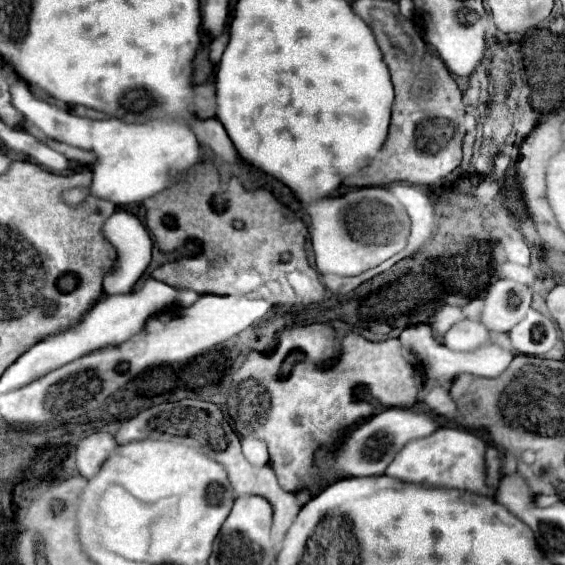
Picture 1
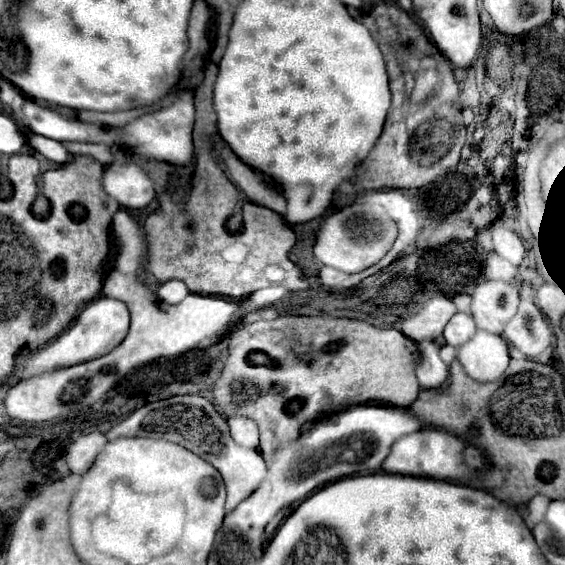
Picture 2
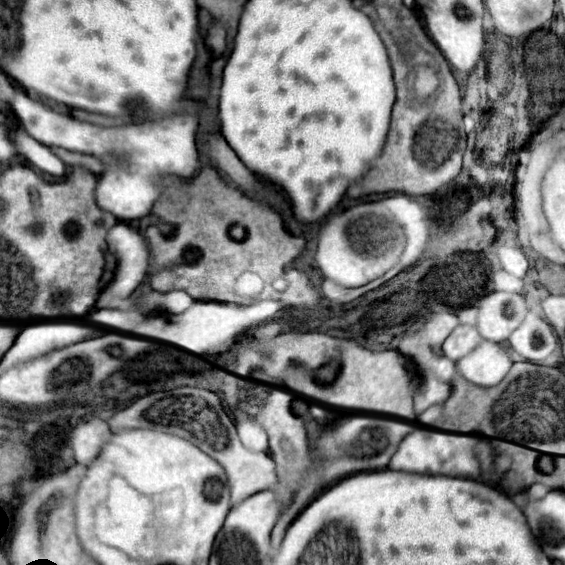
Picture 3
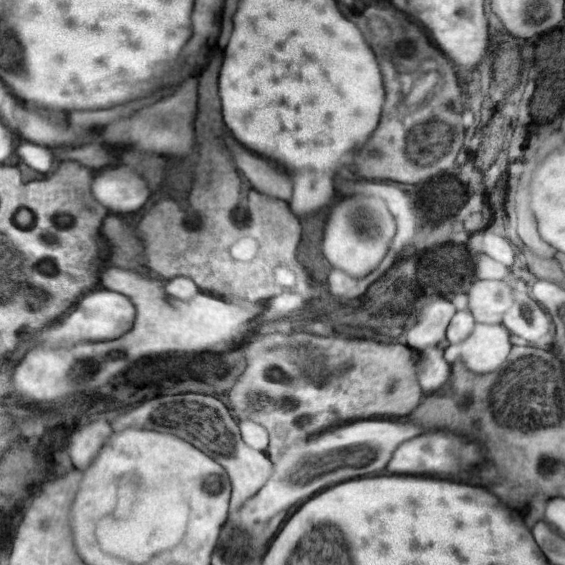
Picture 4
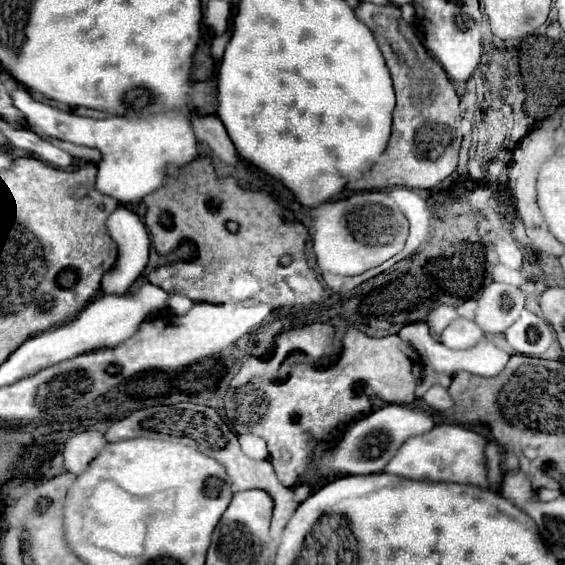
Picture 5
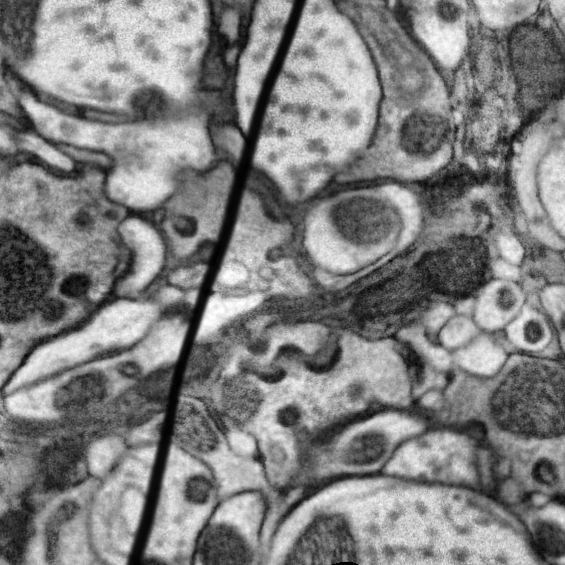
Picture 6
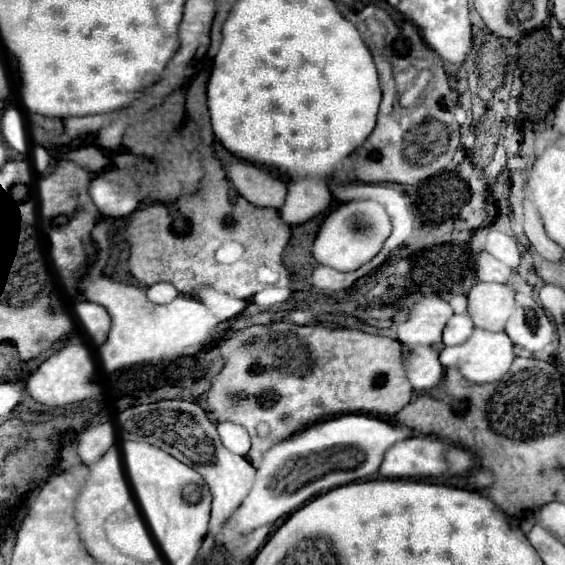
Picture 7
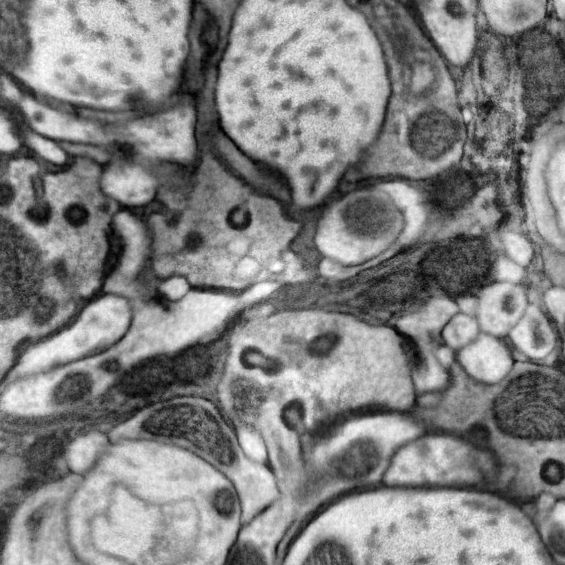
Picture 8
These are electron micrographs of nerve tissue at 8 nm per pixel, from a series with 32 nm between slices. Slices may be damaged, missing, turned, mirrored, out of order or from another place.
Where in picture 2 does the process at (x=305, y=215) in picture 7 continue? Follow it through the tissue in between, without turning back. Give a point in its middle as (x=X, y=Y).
(x=302, y=92)

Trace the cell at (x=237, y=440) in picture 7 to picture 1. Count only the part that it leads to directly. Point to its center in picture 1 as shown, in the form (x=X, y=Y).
(x=255, y=452)

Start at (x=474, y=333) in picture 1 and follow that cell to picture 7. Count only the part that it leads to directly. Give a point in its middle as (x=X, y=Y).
(x=460, y=326)

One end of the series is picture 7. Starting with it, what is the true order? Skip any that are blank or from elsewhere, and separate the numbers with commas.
7, 4, 2, 8, 3, 6, 5, 1

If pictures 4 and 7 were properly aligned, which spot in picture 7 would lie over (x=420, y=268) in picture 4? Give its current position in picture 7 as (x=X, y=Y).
(x=416, y=266)

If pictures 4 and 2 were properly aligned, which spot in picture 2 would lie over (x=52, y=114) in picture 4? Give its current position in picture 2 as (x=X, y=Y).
(x=63, y=113)

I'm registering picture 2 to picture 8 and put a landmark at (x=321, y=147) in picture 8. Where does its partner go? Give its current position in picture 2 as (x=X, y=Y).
(x=317, y=161)

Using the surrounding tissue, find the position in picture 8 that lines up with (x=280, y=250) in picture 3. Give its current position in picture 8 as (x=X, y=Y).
(x=279, y=234)

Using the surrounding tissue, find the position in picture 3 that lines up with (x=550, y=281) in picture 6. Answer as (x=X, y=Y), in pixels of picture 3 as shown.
(x=554, y=293)

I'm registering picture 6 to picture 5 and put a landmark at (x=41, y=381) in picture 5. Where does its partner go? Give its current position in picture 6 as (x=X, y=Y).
(x=59, y=385)

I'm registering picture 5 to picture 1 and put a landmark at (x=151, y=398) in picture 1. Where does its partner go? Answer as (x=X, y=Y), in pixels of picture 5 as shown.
(x=144, y=401)

